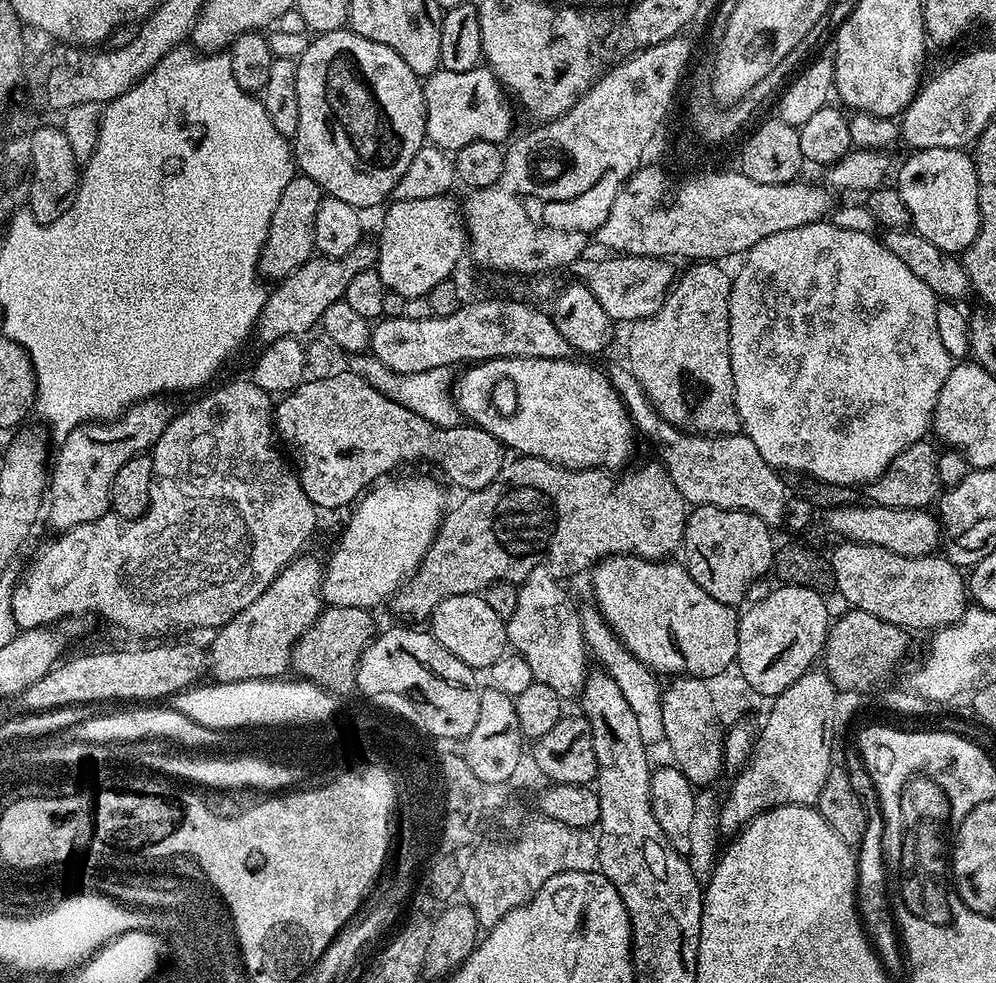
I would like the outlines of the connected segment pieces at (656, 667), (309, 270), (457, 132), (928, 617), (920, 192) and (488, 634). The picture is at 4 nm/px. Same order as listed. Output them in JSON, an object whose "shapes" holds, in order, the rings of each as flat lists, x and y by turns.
{"shapes":[[[609,556,591,569,592,591,605,622,633,656,656,674,661,672,687,673,692,678,709,678,722,674,736,664,740,621,733,605,710,598,694,578,690,578,683,563,671,564,671,559,644,560,641,556]],[[364,238,358,246,354,246,354,250,350,250,350,254,345,256,334,256,331,258,313,258,305,262,305,264,296,272,291,272,285,280,279,281,275,285,273,292,267,293,264,301,264,309,261,310,260,316,256,319,254,329,255,335,260,335,265,345,274,343,276,339,286,339,288,337,303,337,303,332,308,332,312,327,319,325,324,318,324,311,330,306,334,306,334,302,344,299,344,291,348,287,350,280,356,274,371,269,378,260,378,248,371,239]],[[478,66,465,72,437,70,423,81,422,87,426,118,424,135,427,143,455,154,462,146,470,146,470,142,485,140,500,144,509,139,508,131,512,128,509,97,502,91,496,75,487,67]],[[844,540,830,552,829,560,834,570,835,591,844,596,849,607,858,608,905,631,932,632,956,624,968,607,963,573,945,555,898,555,885,547]],[[921,148,911,155,901,166,900,177,894,180,902,194,902,202,906,202,912,214,911,227,926,238,926,242,934,242,938,250,963,254,980,230,980,183,975,159,958,148]],[[480,594,455,596,438,602,430,617,430,631,438,643,454,654,454,658,466,662,466,666,474,670,488,669,491,664,498,662,498,658,506,655,509,647,506,621,494,614,490,606,486,606]]]}

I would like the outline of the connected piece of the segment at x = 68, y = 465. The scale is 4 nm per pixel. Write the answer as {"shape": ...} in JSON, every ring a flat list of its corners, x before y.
{"shape":[[153,398,142,400,138,404,132,405,123,413,124,416,117,424,104,424,108,422,92,422,87,426,67,429,64,441,60,444,60,453,56,456,56,465,51,465,50,479,46,487,46,518,56,530,67,530,77,528,80,524,85,524,91,520,97,520,109,515,112,502,112,483,114,474,122,470,125,462,130,462,130,458,147,453,166,430,166,426,174,415,174,408,167,404,167,399]]}

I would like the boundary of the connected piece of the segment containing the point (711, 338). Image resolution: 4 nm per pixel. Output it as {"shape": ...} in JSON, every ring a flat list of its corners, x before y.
{"shape":[[696,262,684,272,684,277,677,279,673,283,670,291,665,295,663,306,650,318,635,321,631,325,632,333,628,336,628,360,627,367,631,368,634,378,642,386,642,390,648,395,648,400,660,412,660,417,670,421,673,426,681,430,687,430,693,434,719,434,730,436,741,431,740,415,736,409,736,391,734,390,734,378,732,377,732,367,730,366,730,350,728,349,728,299,732,289,733,277,727,276,720,269,721,265,716,262]]}

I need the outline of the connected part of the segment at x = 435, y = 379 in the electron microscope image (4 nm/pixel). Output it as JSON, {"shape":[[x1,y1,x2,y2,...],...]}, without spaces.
{"shape":[[352,354,347,357,347,360,347,371,356,372,366,382,370,382,370,386,374,386,378,394,393,400,398,406,404,406,406,410,421,416,426,422,435,424,438,428,452,428,461,423,462,413,454,403,454,376,452,380,453,373,449,369,439,368,438,370,426,370,422,374,403,376,390,370,390,366,386,366,371,354]]}

